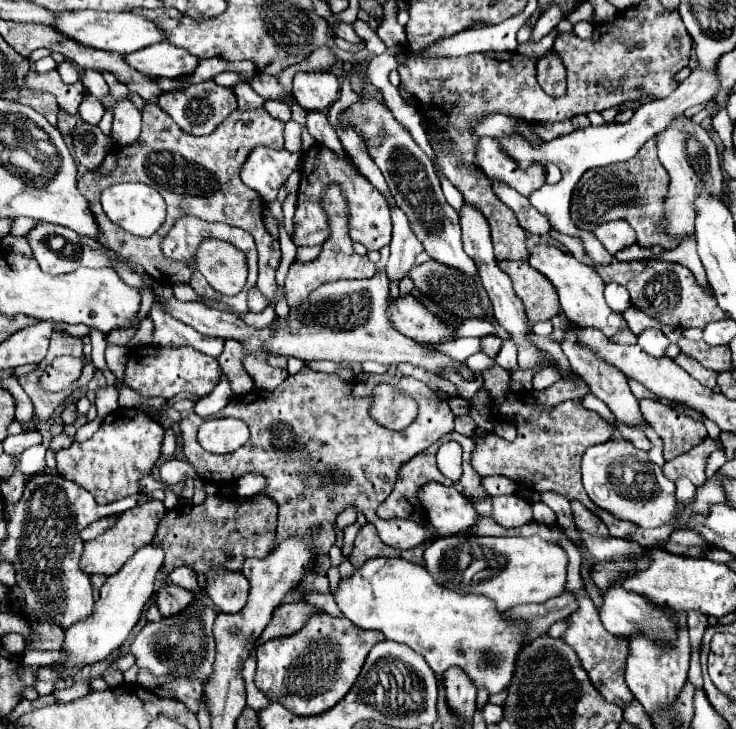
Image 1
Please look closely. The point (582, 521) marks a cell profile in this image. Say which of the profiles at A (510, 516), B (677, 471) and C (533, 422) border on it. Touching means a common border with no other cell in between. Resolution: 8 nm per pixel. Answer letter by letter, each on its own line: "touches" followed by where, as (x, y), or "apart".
A: apart
B: apart
C: touches (593, 512)

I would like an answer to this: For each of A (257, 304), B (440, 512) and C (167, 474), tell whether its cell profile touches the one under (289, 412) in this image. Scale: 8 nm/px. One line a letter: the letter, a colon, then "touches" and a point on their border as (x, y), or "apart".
A: apart
B: touches (433, 526)
C: touches (191, 466)

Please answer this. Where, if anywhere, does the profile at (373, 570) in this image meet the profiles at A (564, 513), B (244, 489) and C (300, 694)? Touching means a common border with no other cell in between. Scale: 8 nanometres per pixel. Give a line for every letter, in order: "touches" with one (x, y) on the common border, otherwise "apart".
A: apart
B: apart
C: touches (362, 628)

